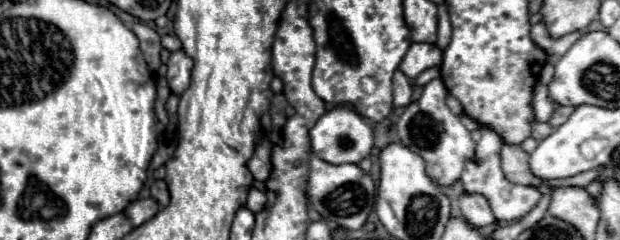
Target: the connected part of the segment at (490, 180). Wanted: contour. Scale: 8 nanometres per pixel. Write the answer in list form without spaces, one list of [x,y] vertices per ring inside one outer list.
[[[480,126],[480,132],[482,132],[482,138],[480,142],[476,144],[476,154],[474,158],[470,158],[464,166],[464,172],[462,172],[462,186],[464,190],[472,192],[472,194],[484,194],[492,206],[492,212],[496,216],[496,220],[502,220],[502,222],[510,222],[510,220],[518,220],[522,216],[526,216],[540,200],[540,190],[538,188],[532,188],[532,186],[518,186],[518,184],[512,184],[506,180],[506,176],[502,174],[502,168],[500,168],[500,148],[502,148],[502,138],[498,138],[498,134],[494,134],[494,130],[490,128],[484,128]]]

